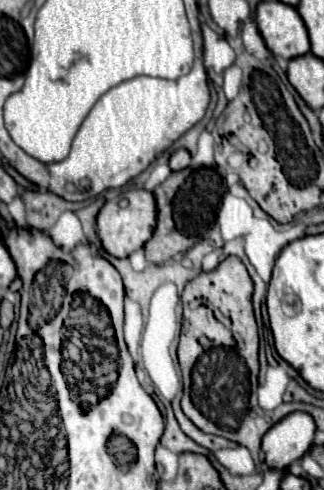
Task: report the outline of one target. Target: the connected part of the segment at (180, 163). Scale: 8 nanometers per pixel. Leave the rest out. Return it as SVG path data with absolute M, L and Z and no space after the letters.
M178 149L172 157L170 157L170 169L172 171L180 171L186 169L190 163L190 153L186 149Z

